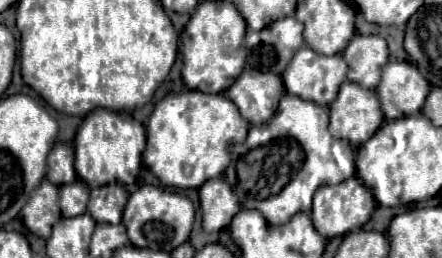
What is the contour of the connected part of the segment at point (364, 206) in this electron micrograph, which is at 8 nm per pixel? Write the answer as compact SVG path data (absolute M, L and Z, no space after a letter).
M349 177L347 181L339 185L323 185L315 191L312 200L311 213L307 213L312 220L315 229L327 239L345 235L353 229L361 229L373 215L377 203L373 199L371 189L359 179L359 177Z

